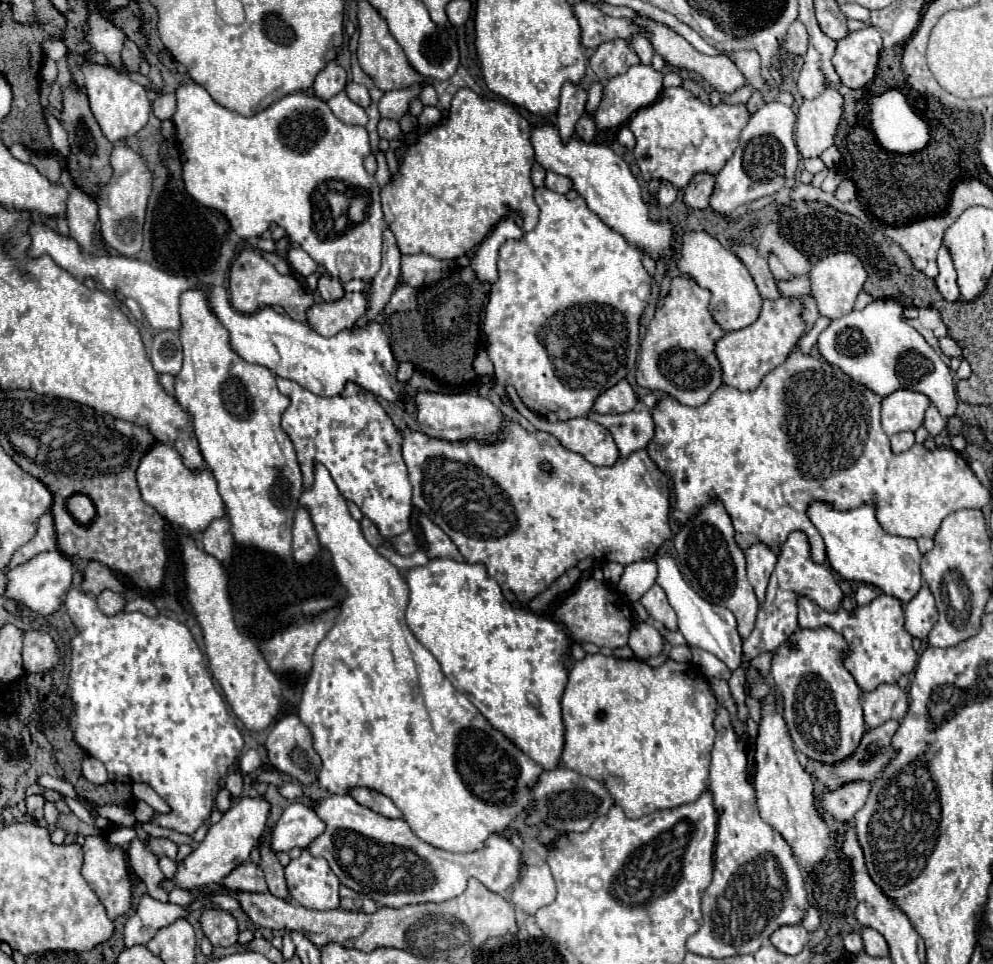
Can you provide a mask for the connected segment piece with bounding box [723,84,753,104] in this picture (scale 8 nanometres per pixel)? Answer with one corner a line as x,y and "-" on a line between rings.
745,84
745,86
743,86
743,88
739,88
735,94
731,94
731,96
723,96
723,100
725,100
725,102
729,102
729,104
747,102
747,100
751,98
751,94
753,94
753,86
751,86
751,84

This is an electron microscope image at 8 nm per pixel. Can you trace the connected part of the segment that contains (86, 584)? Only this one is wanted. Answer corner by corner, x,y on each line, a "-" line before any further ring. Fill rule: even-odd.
89,562
83,574
83,582
81,582
81,590
87,594
101,594
105,588
115,590
115,592
123,592
125,588
121,586
121,582
117,582
115,574
109,572
107,566
103,566
101,562

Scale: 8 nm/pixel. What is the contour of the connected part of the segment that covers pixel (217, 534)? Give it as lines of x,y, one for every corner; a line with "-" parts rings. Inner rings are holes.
227,516
213,520
211,526
201,534
201,546
203,552
207,552
209,556
217,558
219,562
223,562
227,556
231,556
231,548
233,548
233,538
231,538
231,530
229,530
229,520

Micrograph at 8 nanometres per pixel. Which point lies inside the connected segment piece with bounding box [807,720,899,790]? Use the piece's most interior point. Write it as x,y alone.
874,753

